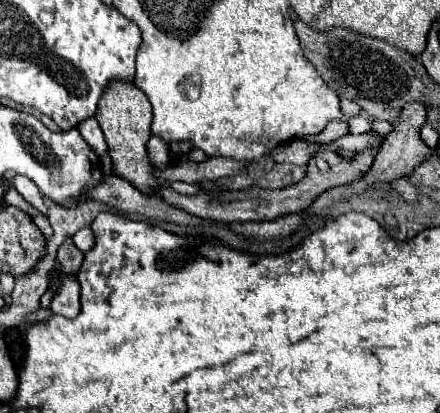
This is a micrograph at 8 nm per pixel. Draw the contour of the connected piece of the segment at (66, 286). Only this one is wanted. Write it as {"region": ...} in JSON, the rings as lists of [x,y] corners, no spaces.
{"region":[[[74,276],[62,278],[50,308],[54,314],[62,314],[66,318],[74,318],[80,314],[80,284]]]}

